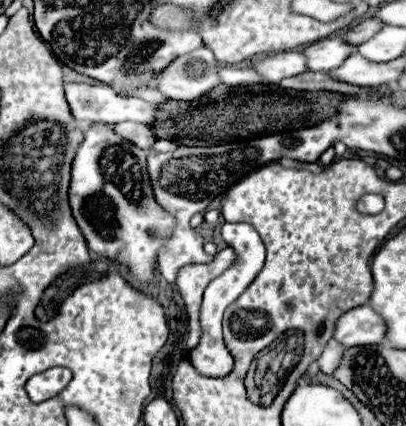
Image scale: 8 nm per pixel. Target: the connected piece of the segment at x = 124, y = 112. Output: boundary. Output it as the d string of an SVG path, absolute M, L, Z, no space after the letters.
M68 82L68 84L64 84L64 94L66 94L66 100L68 100L70 112L72 112L74 120L80 126L86 126L86 124L92 124L92 122L108 122L108 124L114 124L114 122L124 122L124 120L152 124L154 122L154 116L156 116L156 110L158 110L158 104L150 104L150 102L144 102L140 98L124 98L124 96L118 96L108 84Z

